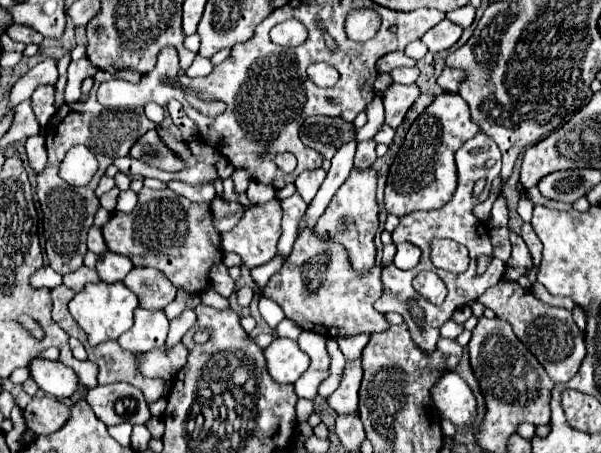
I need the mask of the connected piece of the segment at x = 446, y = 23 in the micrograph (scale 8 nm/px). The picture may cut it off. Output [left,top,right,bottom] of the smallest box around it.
[422,18,462,52]

